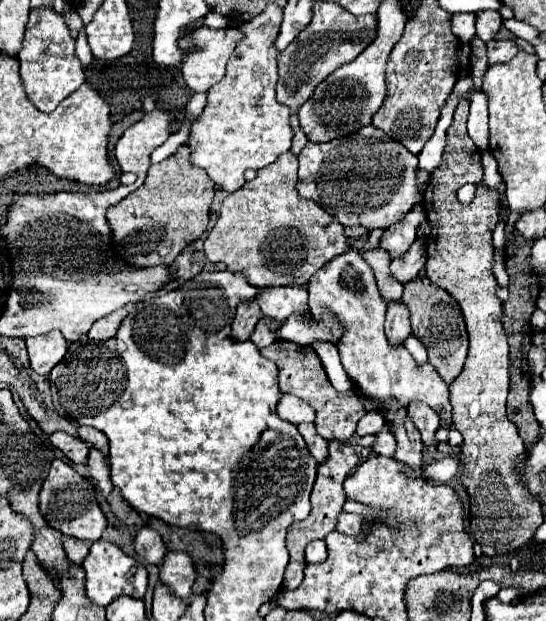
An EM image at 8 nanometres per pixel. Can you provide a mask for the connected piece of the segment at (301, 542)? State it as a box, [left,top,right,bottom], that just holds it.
[283,476,347,590]

